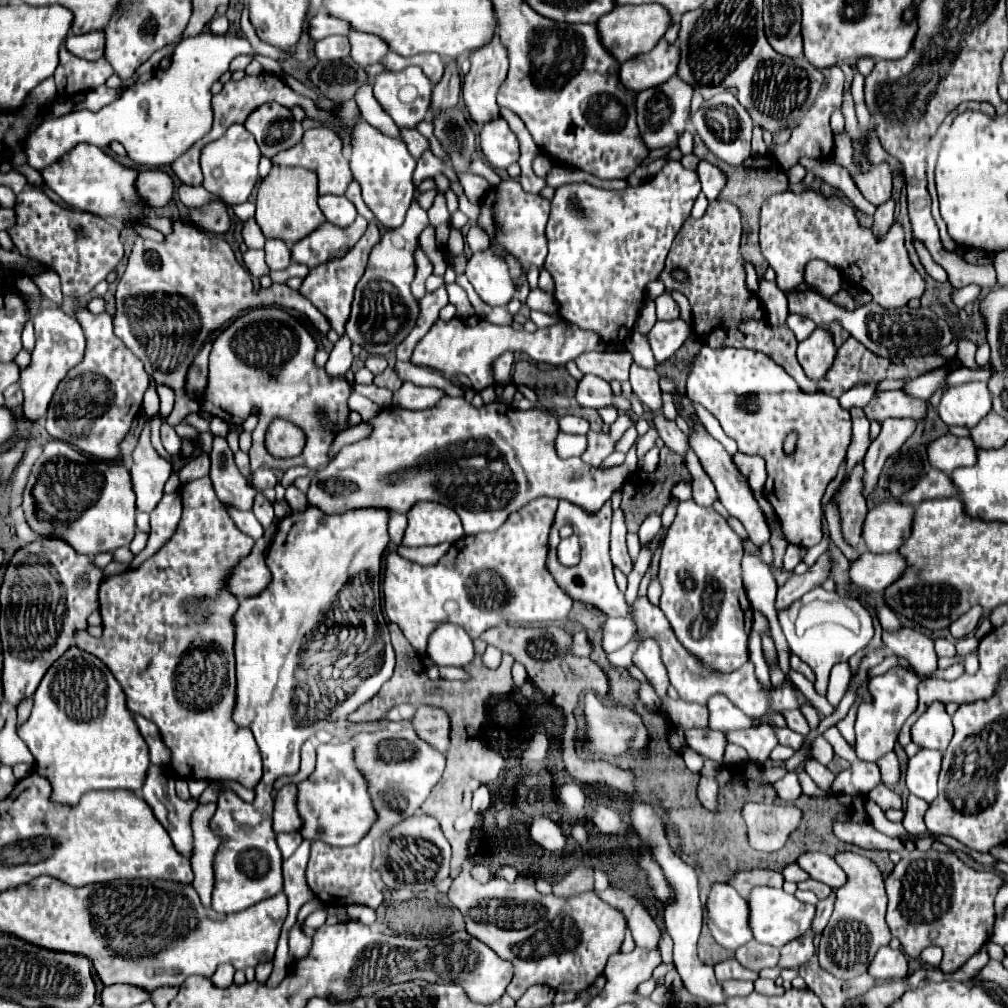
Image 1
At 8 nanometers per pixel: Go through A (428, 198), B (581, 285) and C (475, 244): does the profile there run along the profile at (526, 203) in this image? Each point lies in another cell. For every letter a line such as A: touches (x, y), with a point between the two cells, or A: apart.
A: apart
B: touches (545, 234)
C: touches (485, 233)

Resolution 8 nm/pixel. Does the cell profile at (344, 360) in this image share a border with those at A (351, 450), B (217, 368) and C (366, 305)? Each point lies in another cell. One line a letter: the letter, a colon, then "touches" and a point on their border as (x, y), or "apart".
A: apart
B: touches (330, 376)
C: touches (349, 338)

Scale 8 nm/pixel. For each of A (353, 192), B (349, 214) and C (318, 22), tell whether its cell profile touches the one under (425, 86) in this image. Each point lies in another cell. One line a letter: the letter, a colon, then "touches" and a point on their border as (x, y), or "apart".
A: apart
B: apart
C: apart

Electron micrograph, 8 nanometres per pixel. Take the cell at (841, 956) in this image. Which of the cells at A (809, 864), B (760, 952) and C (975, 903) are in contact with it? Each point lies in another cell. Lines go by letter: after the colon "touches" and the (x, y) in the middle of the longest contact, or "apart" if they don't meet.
A: touches (842, 870)
B: apart
C: touches (886, 906)

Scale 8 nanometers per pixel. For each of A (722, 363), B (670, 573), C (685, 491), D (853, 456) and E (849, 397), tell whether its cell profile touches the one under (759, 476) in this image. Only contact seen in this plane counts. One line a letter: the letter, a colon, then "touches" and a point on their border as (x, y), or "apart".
A: touches (763, 459)
B: apart
C: apart
D: apart
E: apart

